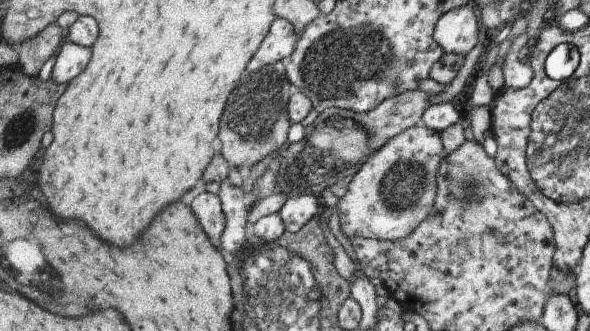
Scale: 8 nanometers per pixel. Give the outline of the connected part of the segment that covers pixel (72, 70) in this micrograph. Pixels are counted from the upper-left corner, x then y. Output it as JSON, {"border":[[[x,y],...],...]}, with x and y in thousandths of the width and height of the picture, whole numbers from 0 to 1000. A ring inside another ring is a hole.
{"border":[[[112,121],[105,133],[105,151],[98,157],[88,242],[95,242],[98,254],[122,254],[132,230],[142,224],[146,205],[153,205],[156,175],[159,175],[159,145],[146,145],[139,133]]]}

